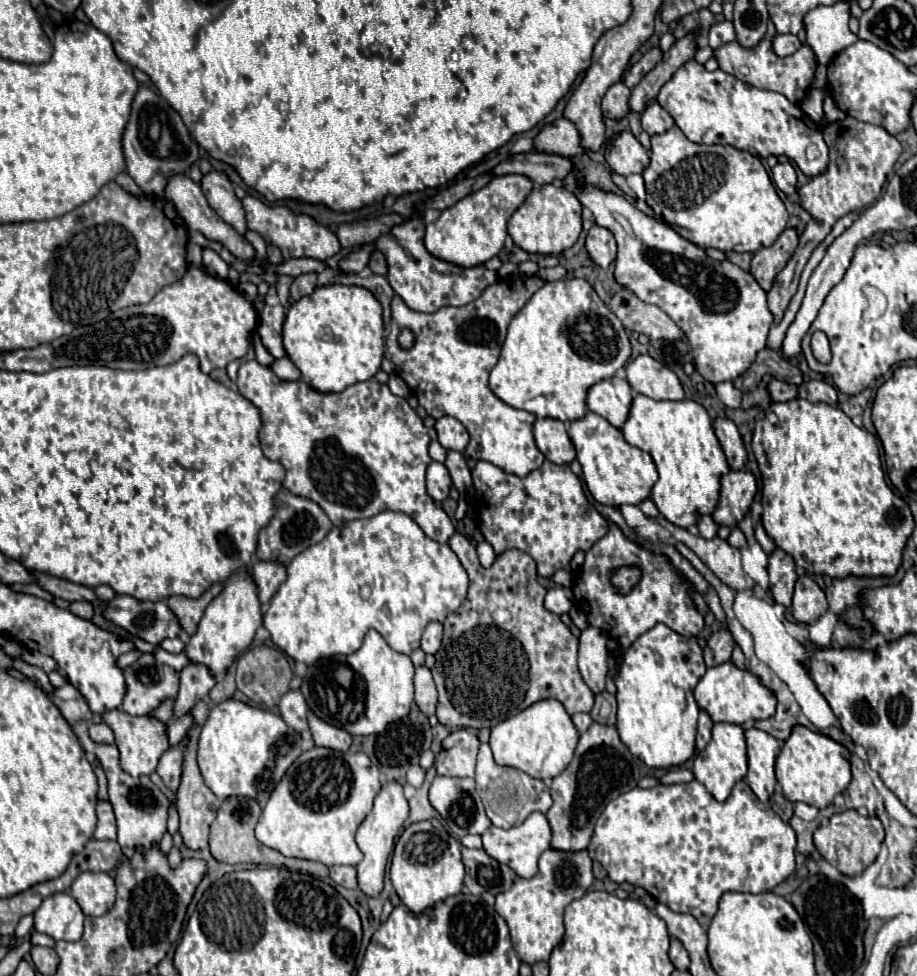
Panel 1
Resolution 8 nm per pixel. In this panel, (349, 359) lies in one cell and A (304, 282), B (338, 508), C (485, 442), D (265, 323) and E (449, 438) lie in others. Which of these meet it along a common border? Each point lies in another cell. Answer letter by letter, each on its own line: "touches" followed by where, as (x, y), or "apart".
A: touches (306, 294)
B: touches (333, 392)
C: touches (385, 342)
D: touches (282, 334)
E: apart

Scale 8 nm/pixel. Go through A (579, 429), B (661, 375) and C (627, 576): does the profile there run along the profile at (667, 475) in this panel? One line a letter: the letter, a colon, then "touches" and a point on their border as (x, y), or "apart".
A: touches (645, 452)
B: touches (659, 400)
C: apart

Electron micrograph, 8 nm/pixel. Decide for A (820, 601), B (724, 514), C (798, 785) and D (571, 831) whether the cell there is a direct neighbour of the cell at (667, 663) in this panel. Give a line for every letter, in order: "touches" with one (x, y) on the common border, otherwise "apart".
A: apart
B: apart
C: apart
D: touches (625, 745)

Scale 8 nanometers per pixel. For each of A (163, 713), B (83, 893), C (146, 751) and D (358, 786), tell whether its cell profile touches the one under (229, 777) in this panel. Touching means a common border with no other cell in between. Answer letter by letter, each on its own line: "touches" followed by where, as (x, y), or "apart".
A: apart
B: apart
C: apart
D: touches (281, 779)

